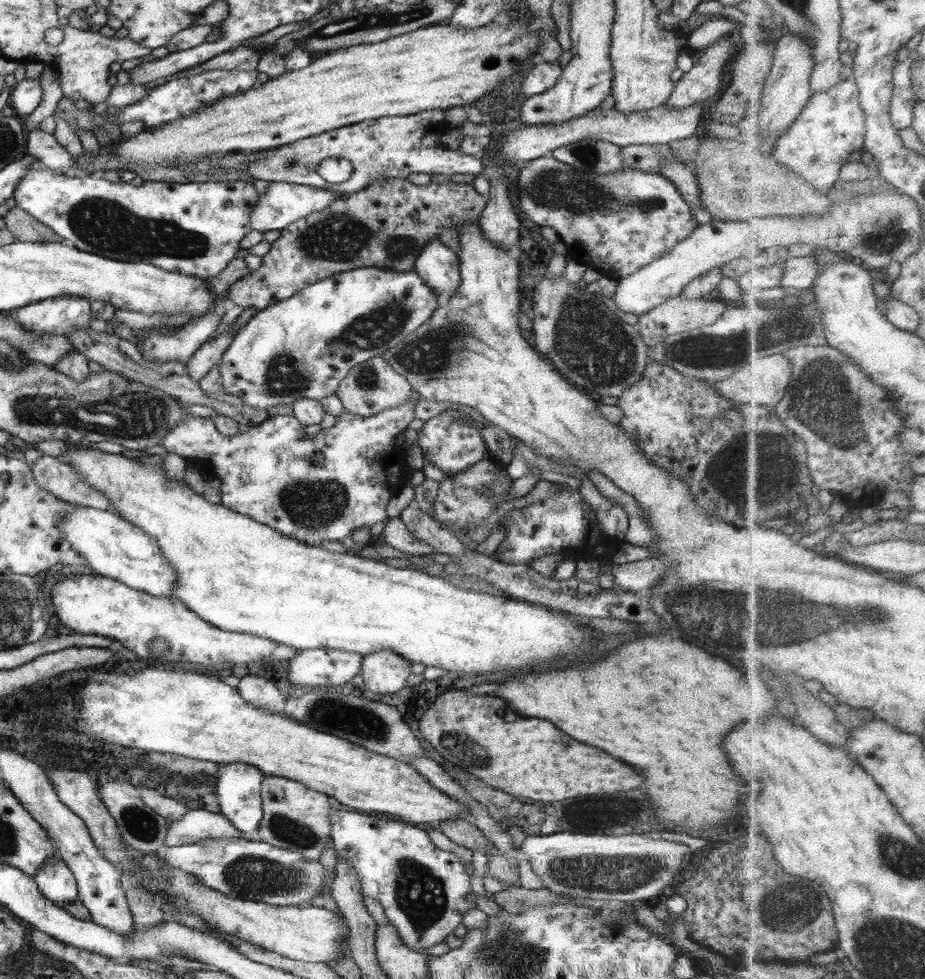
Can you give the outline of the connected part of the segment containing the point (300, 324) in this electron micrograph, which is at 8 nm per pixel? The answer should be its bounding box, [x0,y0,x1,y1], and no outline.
[220,267,438,412]

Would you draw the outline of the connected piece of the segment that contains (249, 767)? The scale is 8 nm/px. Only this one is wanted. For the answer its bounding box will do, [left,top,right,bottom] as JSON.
[216,762,264,838]

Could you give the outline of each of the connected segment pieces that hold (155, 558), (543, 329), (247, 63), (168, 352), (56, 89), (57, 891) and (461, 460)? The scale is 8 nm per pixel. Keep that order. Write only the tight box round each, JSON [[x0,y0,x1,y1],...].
[[58,503,175,598],[530,272,652,396],[184,45,260,77],[134,291,232,362],[22,65,63,132],[33,854,78,909],[416,410,489,475]]

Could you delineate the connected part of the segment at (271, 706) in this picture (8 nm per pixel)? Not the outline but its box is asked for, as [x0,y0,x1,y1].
[237,673,287,713]

